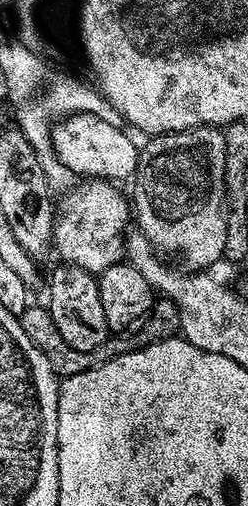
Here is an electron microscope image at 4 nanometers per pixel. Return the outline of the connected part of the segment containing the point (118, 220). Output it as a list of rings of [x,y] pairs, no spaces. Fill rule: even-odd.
[[[87,177],[76,182],[63,200],[58,200],[51,242],[54,254],[59,254],[62,262],[98,273],[124,258],[124,235],[128,230],[127,222],[130,224],[133,219],[133,207],[128,196],[126,199],[115,187],[118,186],[106,179]]]

